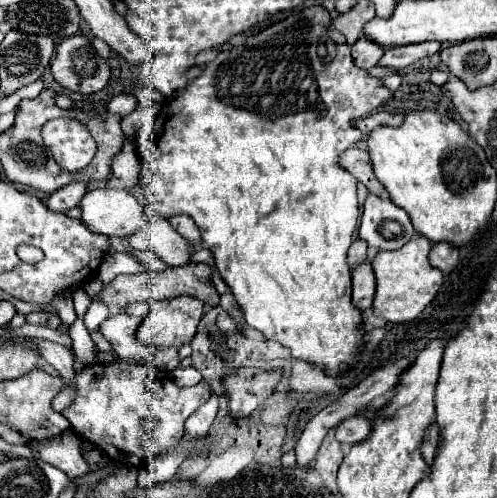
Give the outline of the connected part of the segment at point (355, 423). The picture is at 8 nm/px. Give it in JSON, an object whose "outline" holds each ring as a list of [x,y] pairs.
{"outline":[[[352,416],[346,422],[336,426],[336,440],[340,444],[358,444],[364,442],[370,436],[372,430],[372,422],[364,416]]]}

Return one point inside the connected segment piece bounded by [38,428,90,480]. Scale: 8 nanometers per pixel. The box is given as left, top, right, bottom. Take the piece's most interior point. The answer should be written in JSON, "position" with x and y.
{"position":[64,452]}

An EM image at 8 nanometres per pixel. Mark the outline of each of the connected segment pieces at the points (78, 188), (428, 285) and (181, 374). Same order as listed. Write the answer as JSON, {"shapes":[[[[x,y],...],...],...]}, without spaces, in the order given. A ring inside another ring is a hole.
{"shapes":[[[[70,182],[68,186],[56,190],[50,194],[46,206],[54,212],[64,212],[66,208],[72,208],[72,206],[78,206],[80,204],[80,198],[86,194],[88,190],[88,184],[84,182]]],[[[414,236],[406,246],[398,250],[378,252],[374,258],[374,274],[376,274],[376,296],[372,302],[372,310],[376,316],[386,318],[388,322],[408,322],[414,320],[438,294],[444,284],[444,274],[434,270],[428,262],[428,252],[432,244],[424,236]]],[[[180,366],[172,372],[172,378],[176,380],[178,386],[192,386],[192,384],[198,384],[202,380],[202,374],[198,374],[198,370],[194,370],[192,366]]]]}

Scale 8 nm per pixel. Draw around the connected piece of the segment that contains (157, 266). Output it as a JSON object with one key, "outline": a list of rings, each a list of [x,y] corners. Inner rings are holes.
{"outline":[[[130,250],[132,258],[138,260],[142,266],[146,266],[148,270],[154,270],[154,272],[160,272],[160,270],[166,270],[168,264],[162,262],[158,258],[158,254],[154,254],[154,250]]]}

